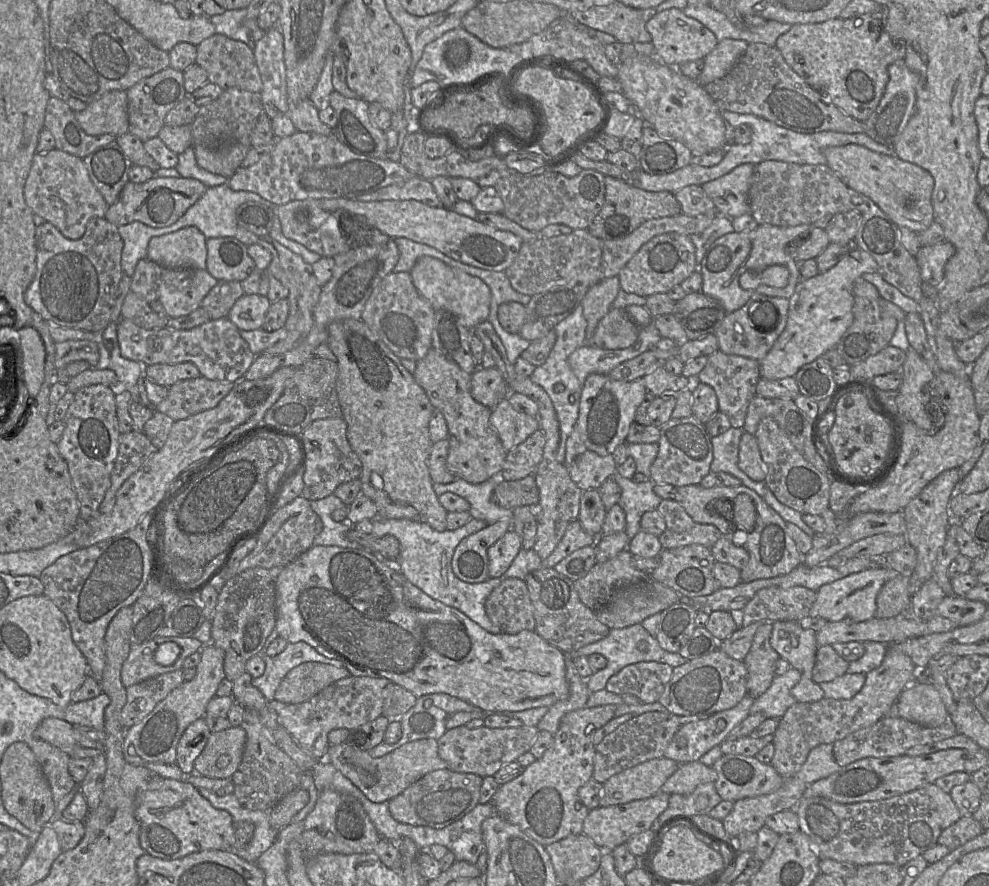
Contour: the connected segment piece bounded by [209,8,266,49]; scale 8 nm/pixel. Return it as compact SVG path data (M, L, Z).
M247 8L226 10L221 15L209 18L215 26L216 33L244 42L252 49L266 32L258 26L257 19L247 18Z

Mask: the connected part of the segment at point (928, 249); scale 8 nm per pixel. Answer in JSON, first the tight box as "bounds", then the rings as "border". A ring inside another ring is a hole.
{"bounds":[914,240,954,289],"border":[[[947,240],[934,245],[921,245],[914,256],[921,279],[939,289],[944,279],[945,264],[954,252],[953,244]]]}

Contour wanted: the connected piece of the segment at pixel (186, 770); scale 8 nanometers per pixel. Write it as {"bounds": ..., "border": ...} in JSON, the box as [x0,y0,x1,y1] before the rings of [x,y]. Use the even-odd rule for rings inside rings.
{"bounds":[175,718,209,774],"border":[[[200,718],[182,734],[176,747],[175,764],[184,774],[194,773],[194,761],[203,751],[209,732],[205,719]]]}

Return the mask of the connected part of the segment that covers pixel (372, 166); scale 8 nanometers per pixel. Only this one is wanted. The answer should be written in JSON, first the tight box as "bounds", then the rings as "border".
{"bounds":[228,132,414,207],"border":[[[296,132],[276,140],[276,146],[257,163],[240,168],[228,179],[234,191],[249,191],[258,194],[274,207],[295,200],[347,198],[373,192],[388,185],[403,183],[414,175],[400,162],[378,159],[351,151],[335,135]]]}

